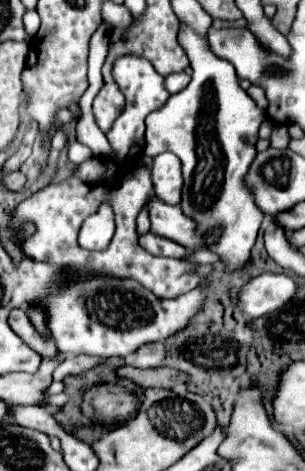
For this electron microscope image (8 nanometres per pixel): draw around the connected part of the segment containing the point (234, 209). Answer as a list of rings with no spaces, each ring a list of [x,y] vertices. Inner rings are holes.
[[[180,22],[180,46],[184,48],[190,66],[192,66],[192,82],[178,94],[172,94],[166,104],[150,116],[146,116],[146,144],[144,154],[162,154],[172,152],[182,162],[184,172],[184,188],[182,188],[182,210],[198,222],[202,230],[222,226],[224,232],[220,240],[210,246],[216,254],[220,254],[222,262],[226,262],[228,270],[238,270],[250,260],[250,250],[254,246],[258,228],[262,224],[262,210],[254,204],[254,194],[246,184],[246,172],[256,156],[256,142],[258,142],[258,128],[266,118],[266,112],[256,106],[256,102],[240,88],[240,80],[236,70],[230,62],[214,56],[210,52],[208,42],[198,36],[186,22]]]

